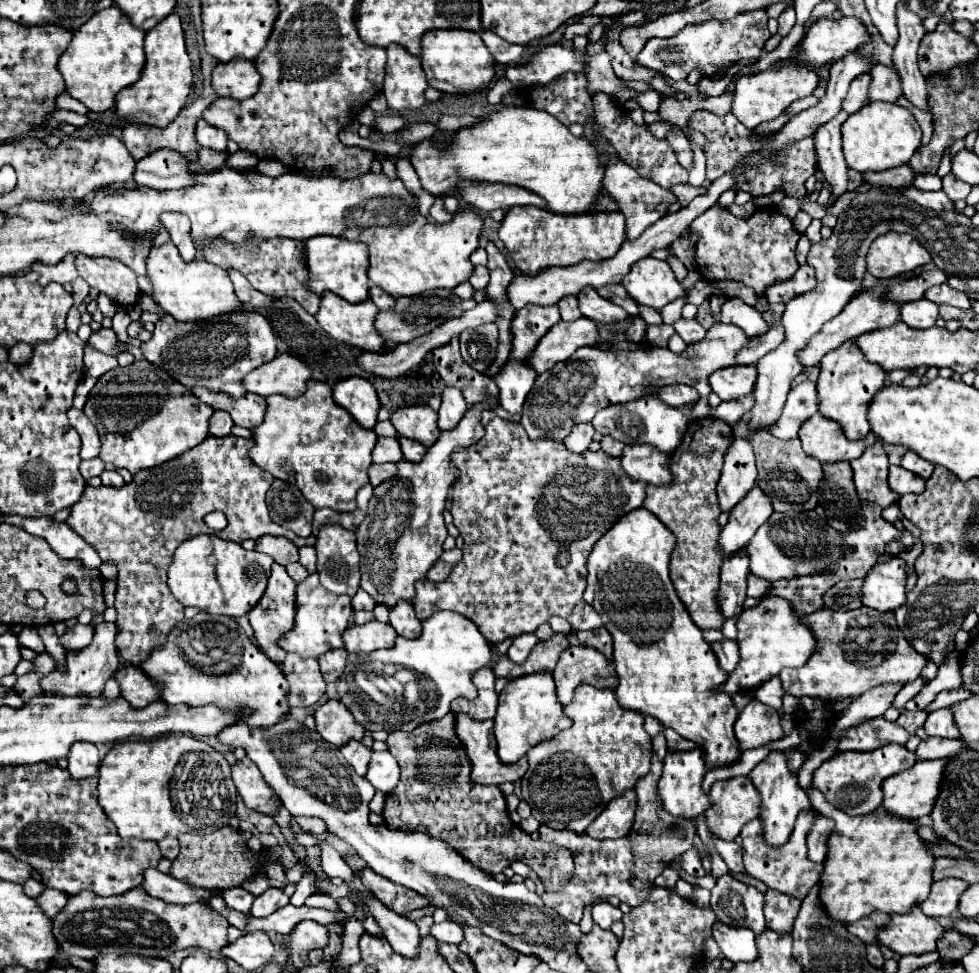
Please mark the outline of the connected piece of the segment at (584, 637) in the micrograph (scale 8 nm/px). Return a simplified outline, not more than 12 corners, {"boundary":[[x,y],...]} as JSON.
{"boundary":[[605,627],[577,631],[585,647],[601,651],[611,659],[613,641]]}

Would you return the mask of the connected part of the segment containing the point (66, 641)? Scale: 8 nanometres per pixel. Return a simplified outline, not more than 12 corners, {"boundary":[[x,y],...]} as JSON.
{"boundary":[[81,625],[59,637],[67,651],[83,649],[91,643],[95,627]]}

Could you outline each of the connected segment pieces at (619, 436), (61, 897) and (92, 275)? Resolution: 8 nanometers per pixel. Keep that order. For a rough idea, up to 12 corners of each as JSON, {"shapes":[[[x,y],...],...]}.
{"shapes":[[[655,395],[611,405],[593,427],[673,453],[687,413]],[[45,889],[37,897],[47,917],[67,905],[69,895],[59,889]],[[77,257],[79,275],[115,305],[139,299],[137,273],[117,259]]]}

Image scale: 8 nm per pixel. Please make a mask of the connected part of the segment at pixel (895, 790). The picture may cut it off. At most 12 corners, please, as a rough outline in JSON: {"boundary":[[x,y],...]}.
{"boundary":[[917,761],[881,783],[897,817],[929,815],[943,761]]}

